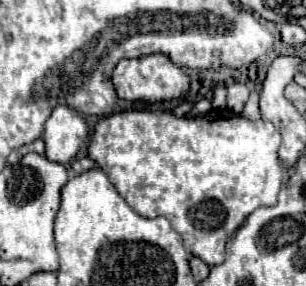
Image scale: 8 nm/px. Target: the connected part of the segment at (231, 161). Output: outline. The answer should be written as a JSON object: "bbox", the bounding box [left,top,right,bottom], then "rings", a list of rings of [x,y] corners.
{"bbox":[89,109,283,267],"rings":[[[211,109],[209,115],[201,117],[201,119],[189,119],[189,117],[175,117],[173,113],[169,111],[121,111],[121,113],[113,113],[113,115],[107,115],[103,117],[97,125],[95,125],[95,131],[93,131],[93,137],[91,137],[91,143],[89,143],[89,157],[107,173],[109,181],[113,183],[113,187],[119,191],[119,195],[141,215],[141,217],[147,217],[147,219],[153,219],[153,217],[167,217],[171,221],[171,227],[183,237],[183,245],[185,249],[203,259],[209,267],[213,265],[221,265],[223,259],[225,259],[225,243],[227,239],[233,235],[233,231],[245,221],[245,217],[249,213],[253,213],[257,207],[269,207],[269,205],[275,205],[277,201],[277,193],[281,189],[281,183],[283,183],[283,169],[279,165],[279,159],[277,159],[277,149],[279,149],[279,143],[281,143],[281,135],[279,131],[269,123],[269,121],[249,121],[245,119],[243,115],[235,115],[231,111],[225,111],[225,109]]]}

